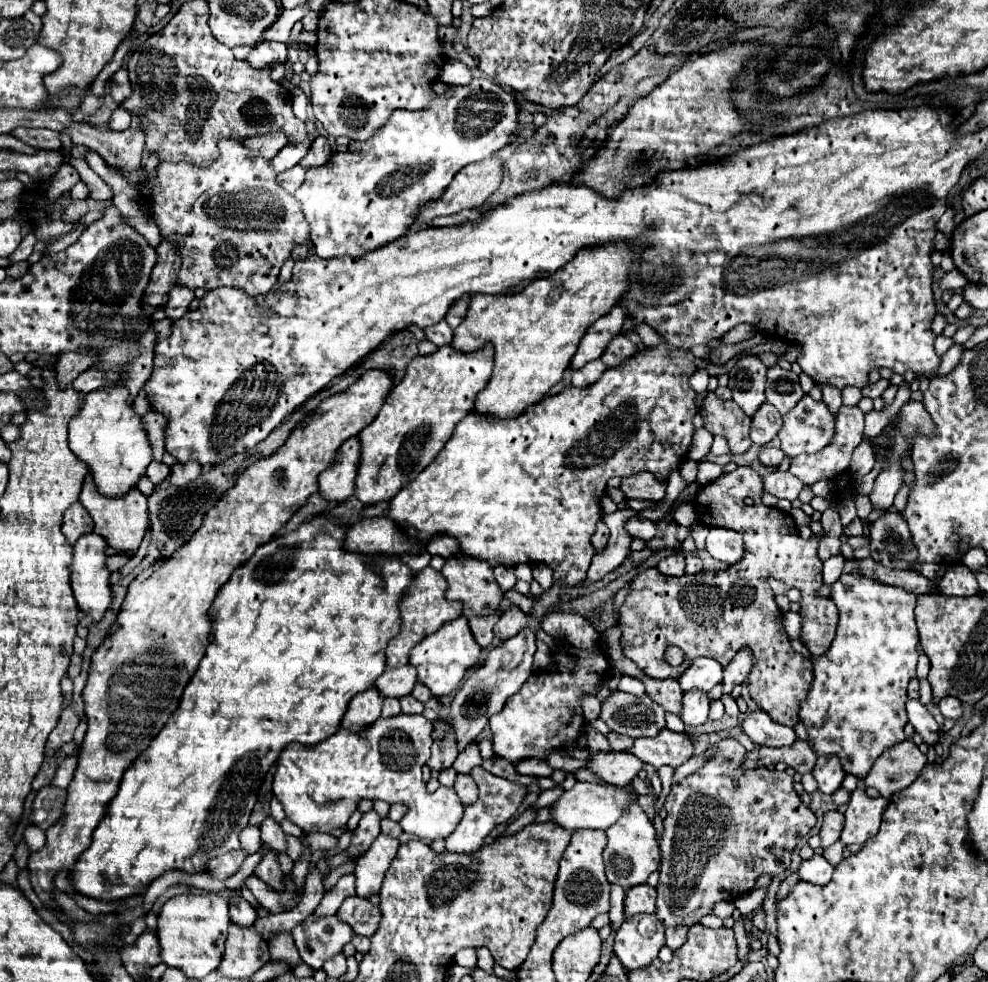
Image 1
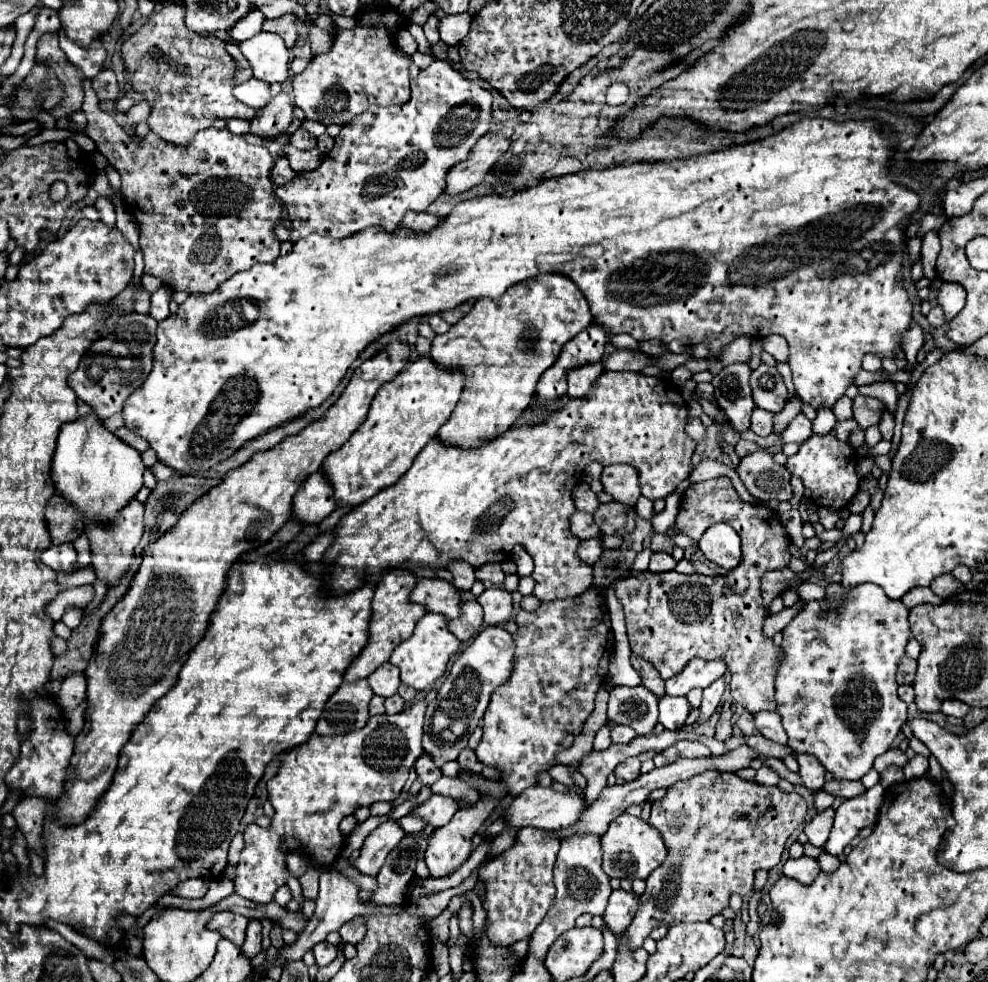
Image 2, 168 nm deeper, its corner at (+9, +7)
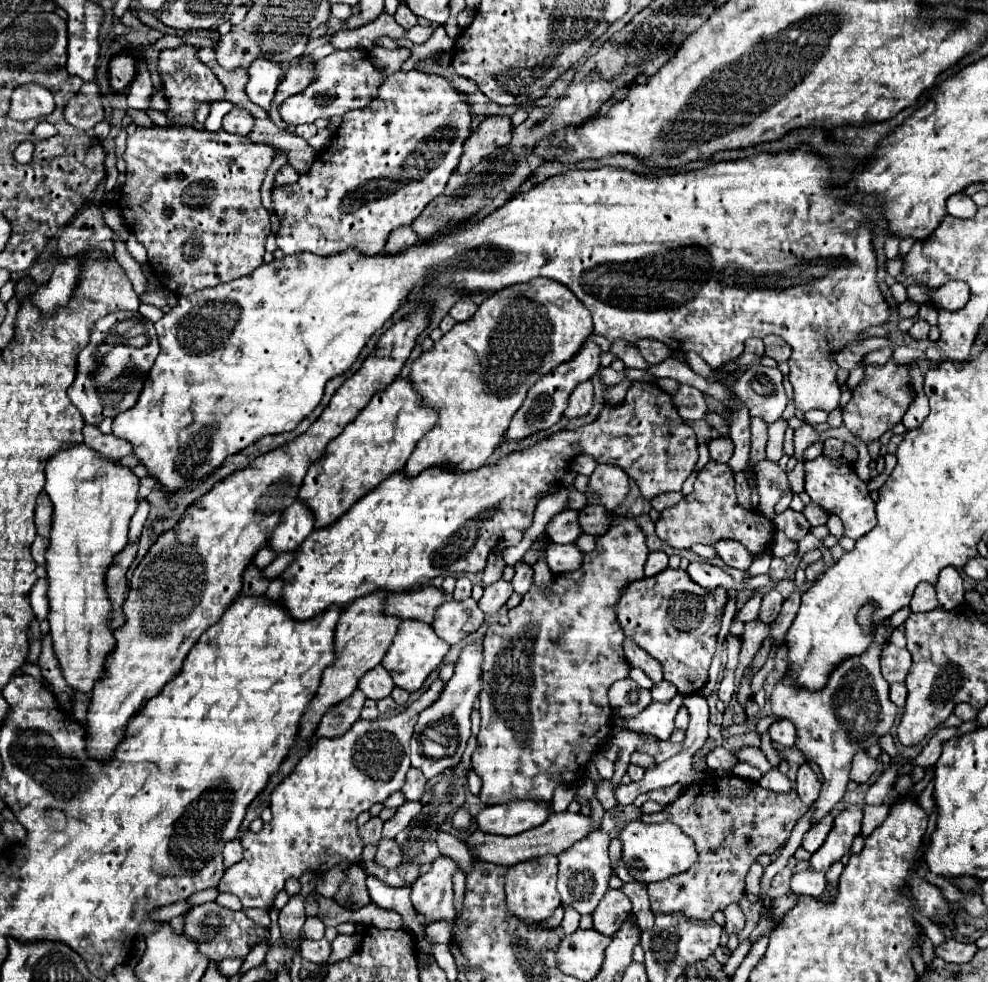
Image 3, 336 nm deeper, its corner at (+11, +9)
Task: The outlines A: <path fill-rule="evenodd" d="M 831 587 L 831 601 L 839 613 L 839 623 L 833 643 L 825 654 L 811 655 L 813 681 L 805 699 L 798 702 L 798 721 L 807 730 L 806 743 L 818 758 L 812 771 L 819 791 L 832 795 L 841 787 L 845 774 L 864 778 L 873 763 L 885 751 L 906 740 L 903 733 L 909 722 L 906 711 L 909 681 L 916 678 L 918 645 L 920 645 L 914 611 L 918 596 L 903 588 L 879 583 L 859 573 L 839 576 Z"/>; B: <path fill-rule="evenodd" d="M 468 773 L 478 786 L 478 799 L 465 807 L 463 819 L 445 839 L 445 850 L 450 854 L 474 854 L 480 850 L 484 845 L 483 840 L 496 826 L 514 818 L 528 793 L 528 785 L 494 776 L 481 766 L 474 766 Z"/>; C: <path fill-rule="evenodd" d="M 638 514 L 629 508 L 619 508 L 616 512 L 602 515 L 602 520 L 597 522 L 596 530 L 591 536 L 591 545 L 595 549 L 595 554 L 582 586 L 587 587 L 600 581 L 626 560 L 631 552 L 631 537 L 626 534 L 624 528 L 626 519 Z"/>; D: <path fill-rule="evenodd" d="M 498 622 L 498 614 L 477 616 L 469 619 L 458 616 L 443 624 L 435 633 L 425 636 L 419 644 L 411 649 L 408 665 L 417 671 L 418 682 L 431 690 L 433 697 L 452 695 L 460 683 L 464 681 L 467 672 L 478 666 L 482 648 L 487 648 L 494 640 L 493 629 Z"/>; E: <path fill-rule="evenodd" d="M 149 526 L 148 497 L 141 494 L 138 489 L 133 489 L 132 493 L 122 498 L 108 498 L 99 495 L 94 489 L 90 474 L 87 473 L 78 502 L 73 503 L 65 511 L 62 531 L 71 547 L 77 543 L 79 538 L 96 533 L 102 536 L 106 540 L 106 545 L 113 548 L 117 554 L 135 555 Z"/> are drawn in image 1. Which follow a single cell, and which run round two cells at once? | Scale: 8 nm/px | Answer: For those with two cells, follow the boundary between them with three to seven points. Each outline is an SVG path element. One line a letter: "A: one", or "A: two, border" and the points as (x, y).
A: two, border (818, 757), (823, 754), (832, 754), (846, 772)
B: one
C: two, border (602, 519), (609, 529), (609, 535), (605, 545), (595, 551)
D: two, border (468, 619), (467, 624), (472, 638), (482, 647)
E: two, border (78, 500), (90, 515), (94, 532)

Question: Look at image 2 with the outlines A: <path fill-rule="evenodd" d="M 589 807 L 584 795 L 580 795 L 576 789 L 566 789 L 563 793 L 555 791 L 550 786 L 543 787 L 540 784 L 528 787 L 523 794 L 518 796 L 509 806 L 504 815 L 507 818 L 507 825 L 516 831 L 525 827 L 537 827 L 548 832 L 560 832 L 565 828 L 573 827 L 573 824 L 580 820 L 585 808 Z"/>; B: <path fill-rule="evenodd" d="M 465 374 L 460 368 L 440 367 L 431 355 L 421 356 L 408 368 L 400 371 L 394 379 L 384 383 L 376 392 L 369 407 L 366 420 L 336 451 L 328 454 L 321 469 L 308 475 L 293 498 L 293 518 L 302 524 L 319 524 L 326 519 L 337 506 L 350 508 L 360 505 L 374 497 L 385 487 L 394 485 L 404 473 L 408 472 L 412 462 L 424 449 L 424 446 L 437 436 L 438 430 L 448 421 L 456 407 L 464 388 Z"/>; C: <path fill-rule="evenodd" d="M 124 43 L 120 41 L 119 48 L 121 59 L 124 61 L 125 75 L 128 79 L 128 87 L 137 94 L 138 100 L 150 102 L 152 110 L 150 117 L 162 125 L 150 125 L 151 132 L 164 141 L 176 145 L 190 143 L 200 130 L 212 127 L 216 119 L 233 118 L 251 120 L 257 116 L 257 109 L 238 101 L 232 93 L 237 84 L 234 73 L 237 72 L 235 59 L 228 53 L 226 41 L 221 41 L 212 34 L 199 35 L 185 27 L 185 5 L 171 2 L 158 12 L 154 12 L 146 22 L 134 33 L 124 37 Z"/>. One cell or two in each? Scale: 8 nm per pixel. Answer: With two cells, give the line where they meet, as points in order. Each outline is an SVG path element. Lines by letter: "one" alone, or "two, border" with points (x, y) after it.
A: one
B: two, border (321, 468), (333, 489), (336, 506)
C: one

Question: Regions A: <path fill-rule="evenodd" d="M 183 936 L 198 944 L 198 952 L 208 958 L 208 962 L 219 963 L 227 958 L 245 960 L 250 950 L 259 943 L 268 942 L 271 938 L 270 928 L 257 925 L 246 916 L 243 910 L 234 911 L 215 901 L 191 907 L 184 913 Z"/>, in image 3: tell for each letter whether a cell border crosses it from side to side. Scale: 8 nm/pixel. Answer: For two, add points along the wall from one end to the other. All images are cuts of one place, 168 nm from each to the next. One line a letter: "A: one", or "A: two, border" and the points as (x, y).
A: one

